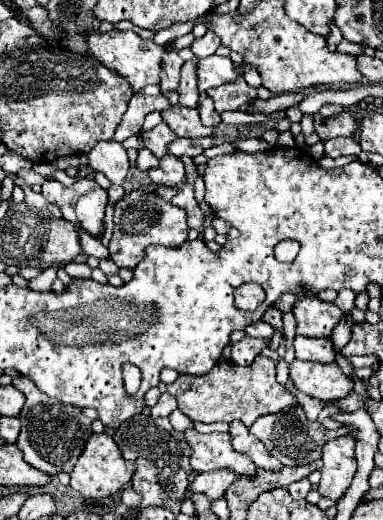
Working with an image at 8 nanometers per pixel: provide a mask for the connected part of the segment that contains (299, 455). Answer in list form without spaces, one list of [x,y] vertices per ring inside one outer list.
[[[301,406],[295,410],[285,410],[283,414],[263,416],[249,428],[249,432],[253,436],[257,436],[265,444],[265,448],[271,452],[271,456],[279,458],[279,462],[283,462],[285,466],[311,464],[311,462],[321,458],[321,446],[325,442],[339,436],[352,436],[346,427],[340,427],[338,430],[327,430],[319,422],[309,422]]]

